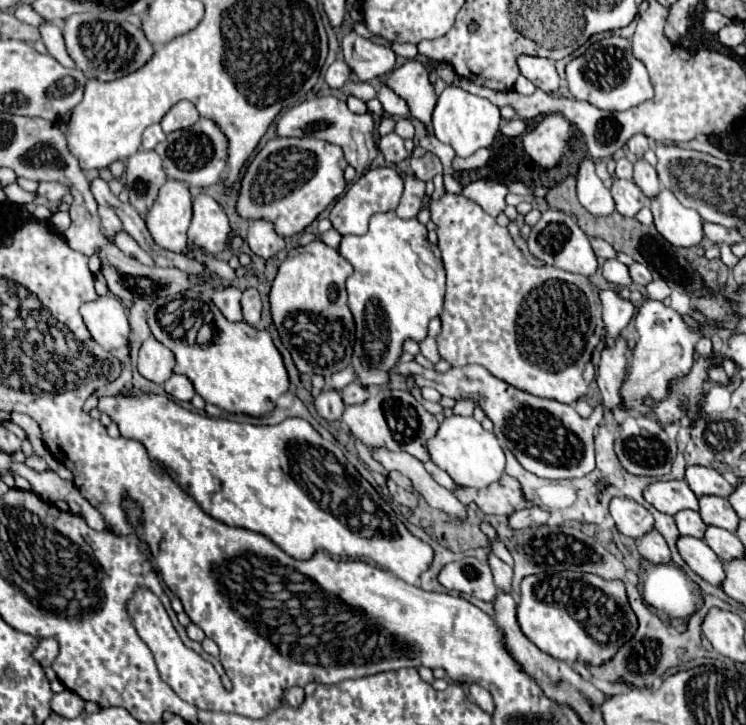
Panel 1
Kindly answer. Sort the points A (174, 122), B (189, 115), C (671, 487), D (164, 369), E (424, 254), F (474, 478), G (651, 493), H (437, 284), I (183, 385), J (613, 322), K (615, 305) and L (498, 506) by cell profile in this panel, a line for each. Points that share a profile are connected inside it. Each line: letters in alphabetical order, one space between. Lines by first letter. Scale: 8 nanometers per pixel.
A B
C G
D
E H
F
I
J K
L

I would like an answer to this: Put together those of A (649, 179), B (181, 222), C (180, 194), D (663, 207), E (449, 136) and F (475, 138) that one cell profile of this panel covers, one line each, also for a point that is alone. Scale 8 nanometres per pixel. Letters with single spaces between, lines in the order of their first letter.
A
B C
D
E F

